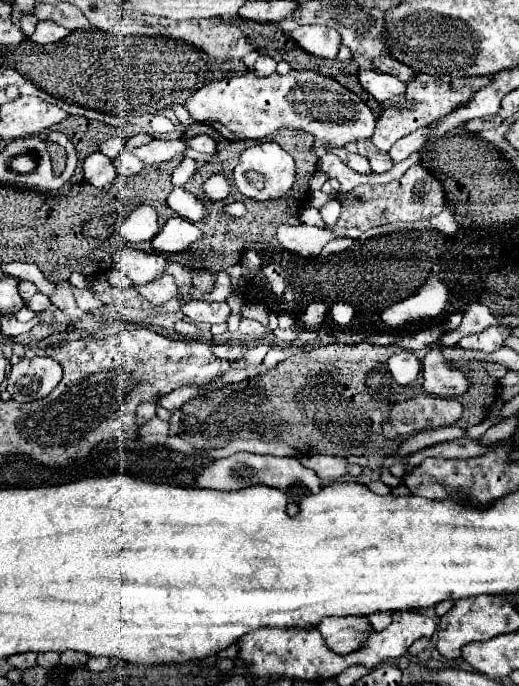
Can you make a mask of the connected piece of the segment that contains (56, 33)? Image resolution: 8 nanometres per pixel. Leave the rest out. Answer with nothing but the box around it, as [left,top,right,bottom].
[27,20,69,44]

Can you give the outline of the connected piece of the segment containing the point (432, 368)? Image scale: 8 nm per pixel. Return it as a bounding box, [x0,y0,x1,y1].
[423,350,471,396]

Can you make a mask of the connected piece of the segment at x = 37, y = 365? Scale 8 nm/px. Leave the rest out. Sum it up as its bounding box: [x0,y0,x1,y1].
[7,358,61,402]

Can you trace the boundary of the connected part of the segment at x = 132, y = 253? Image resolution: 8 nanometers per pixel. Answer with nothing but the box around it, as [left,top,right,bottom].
[113,248,167,286]

